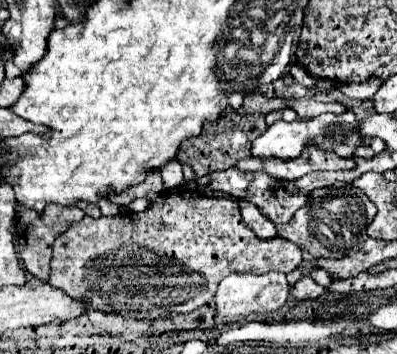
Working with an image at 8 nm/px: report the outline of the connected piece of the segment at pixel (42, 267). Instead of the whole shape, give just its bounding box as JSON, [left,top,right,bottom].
[17,204,84,282]

